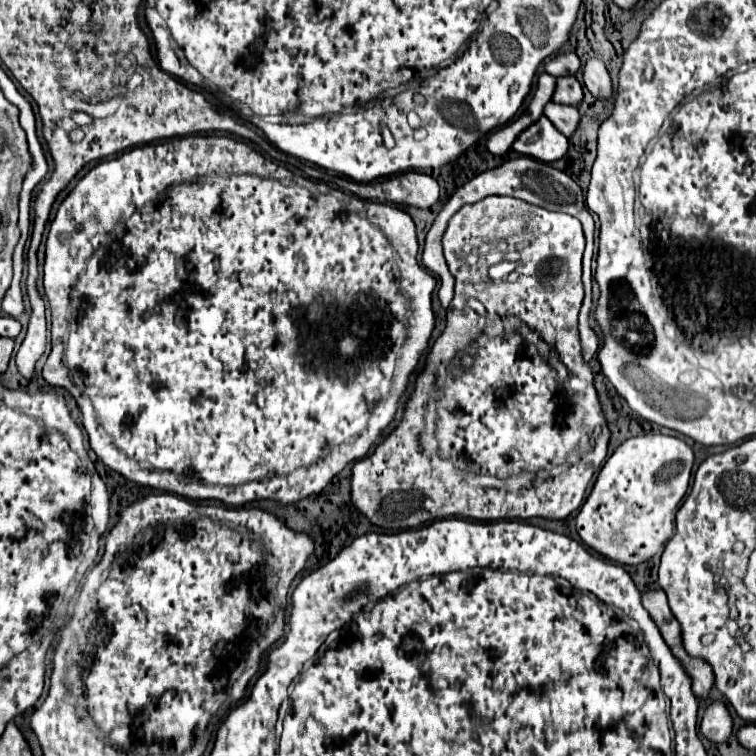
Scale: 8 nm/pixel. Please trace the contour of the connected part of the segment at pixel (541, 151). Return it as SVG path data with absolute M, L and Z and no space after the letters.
M542 115L536 123L518 135L518 139L512 143L512 151L550 163L564 157L568 151L568 139L558 133L558 129L554 129L548 117Z

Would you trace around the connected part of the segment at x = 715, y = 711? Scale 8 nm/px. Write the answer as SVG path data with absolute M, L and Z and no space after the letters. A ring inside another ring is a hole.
M712 701L706 707L702 723L700 723L700 731L706 739L710 739L714 743L722 743L730 737L732 717L730 717L730 713L722 701Z

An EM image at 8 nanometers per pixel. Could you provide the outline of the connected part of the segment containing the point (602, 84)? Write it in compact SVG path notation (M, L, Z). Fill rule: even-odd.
M592 53L584 67L582 67L582 75L584 75L584 85L590 89L592 95L596 95L598 99L606 99L612 95L612 83L610 83L610 75L604 67L604 61L600 55Z

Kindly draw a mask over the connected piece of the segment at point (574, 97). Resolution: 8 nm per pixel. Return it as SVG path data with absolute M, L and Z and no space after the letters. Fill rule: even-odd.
M574 75L558 77L552 101L564 105L578 105L582 101L582 85L578 83L578 79Z

